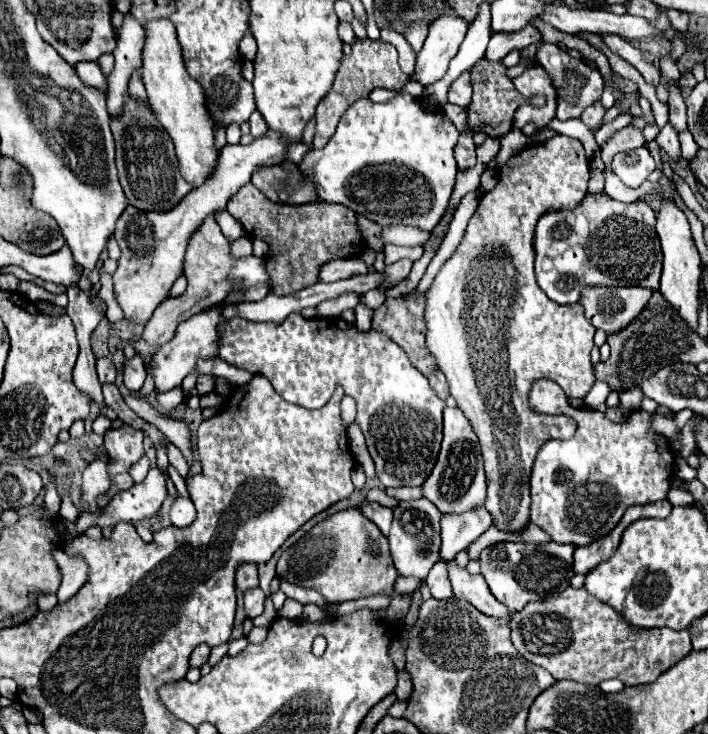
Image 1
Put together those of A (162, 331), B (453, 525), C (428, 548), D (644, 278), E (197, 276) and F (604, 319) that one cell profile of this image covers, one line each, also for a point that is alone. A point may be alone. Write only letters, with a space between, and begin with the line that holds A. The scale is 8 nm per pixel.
A E
B
C
D
F

